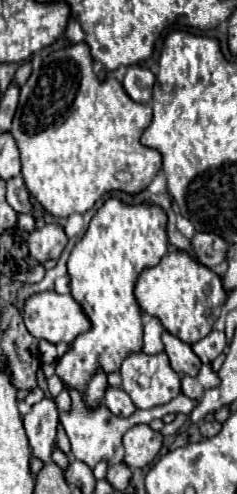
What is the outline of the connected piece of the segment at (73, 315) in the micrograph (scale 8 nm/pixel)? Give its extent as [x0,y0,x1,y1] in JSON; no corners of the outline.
[21,292,89,344]

